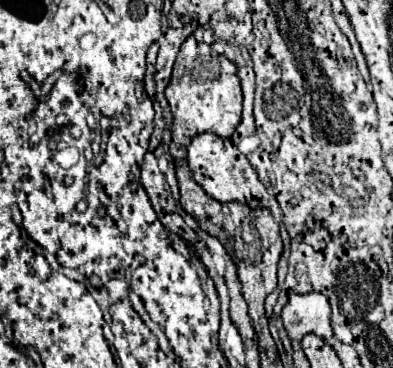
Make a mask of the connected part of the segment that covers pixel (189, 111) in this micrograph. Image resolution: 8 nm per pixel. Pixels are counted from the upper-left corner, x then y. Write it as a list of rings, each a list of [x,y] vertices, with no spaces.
[[[202,28],[194,30],[182,44],[170,84],[166,86],[166,98],[174,116],[174,122],[182,128],[184,136],[196,136],[202,132],[212,132],[216,136],[230,136],[240,122],[242,112],[242,90],[236,76],[236,66],[212,52],[202,40]]]

